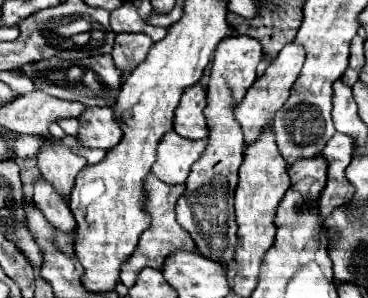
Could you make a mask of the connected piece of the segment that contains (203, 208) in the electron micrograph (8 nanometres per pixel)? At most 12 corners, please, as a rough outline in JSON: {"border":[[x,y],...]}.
{"border":[[217,44],[209,142],[191,166],[177,222],[211,260],[233,260],[243,132],[233,108],[255,82],[261,44]]}

